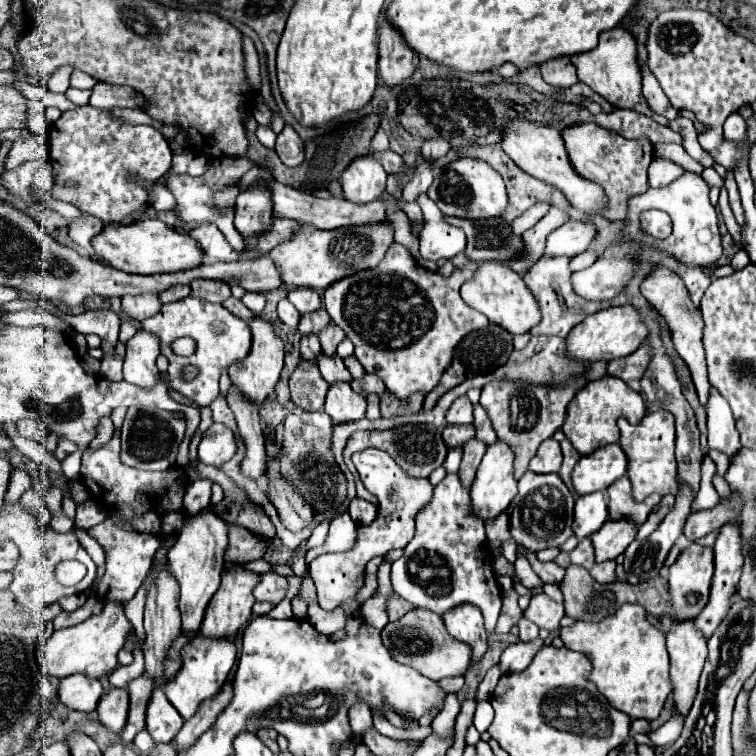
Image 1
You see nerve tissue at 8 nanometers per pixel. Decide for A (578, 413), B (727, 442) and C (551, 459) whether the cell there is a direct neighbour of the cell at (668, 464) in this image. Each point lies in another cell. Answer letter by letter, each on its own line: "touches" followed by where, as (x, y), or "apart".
A: touches (628, 421)
B: apart
C: apart

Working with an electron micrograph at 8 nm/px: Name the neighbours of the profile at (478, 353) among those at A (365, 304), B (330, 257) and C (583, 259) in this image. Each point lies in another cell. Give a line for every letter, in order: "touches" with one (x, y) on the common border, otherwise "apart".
A: touches (452, 354)
B: apart
C: apart

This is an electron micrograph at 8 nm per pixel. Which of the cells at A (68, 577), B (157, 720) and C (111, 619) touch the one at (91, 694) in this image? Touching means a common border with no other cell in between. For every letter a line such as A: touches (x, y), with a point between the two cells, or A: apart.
A: apart
B: apart
C: touches (80, 674)

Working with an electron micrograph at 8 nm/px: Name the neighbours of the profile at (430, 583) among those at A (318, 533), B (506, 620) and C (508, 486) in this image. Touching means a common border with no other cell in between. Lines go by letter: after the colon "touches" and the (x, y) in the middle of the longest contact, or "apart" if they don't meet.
A: apart
B: touches (499, 611)
C: touches (472, 510)

